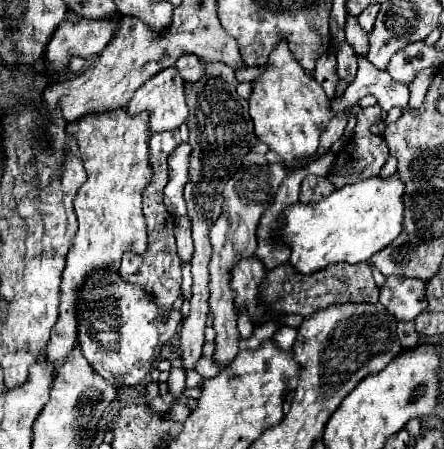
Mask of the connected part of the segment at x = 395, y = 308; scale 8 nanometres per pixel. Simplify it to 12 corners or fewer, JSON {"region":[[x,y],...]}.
{"region":[[389,276],[379,302],[413,320],[427,308],[425,282]]}

